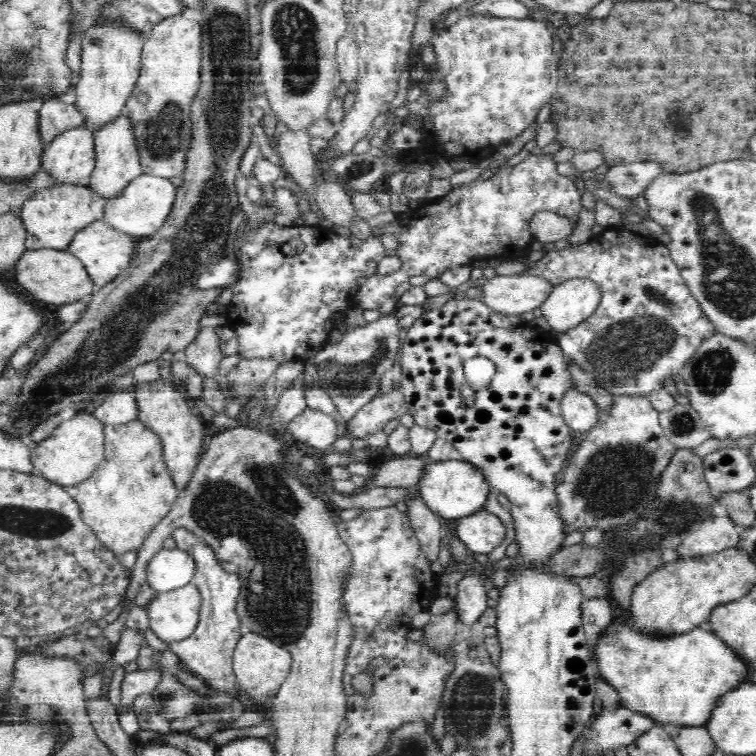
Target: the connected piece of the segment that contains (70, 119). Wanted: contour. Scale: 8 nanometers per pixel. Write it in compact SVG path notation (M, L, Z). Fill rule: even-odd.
M54 96L38 105L40 113L40 132L44 142L49 145L59 134L87 122L87 113L72 102L62 101Z

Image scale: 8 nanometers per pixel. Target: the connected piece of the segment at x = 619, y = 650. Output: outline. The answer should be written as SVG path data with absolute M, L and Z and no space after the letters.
M613 618L594 637L591 658L597 668L597 676L604 679L623 700L623 706L634 712L641 712L655 718L661 725L704 725L713 705L729 689L747 682L744 672L746 664L734 654L720 638L701 628L690 628L684 633L644 633L632 620Z

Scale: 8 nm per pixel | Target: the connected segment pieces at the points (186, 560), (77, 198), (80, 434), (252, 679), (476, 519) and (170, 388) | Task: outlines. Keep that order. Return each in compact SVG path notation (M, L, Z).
M160 548L146 567L146 576L157 593L168 592L193 581L196 560L186 549Z
M62 183L34 193L24 201L20 215L24 221L27 237L25 247L35 251L41 248L55 248L66 251L76 232L92 221L102 219L104 214L104 196L76 183Z
M93 413L73 414L72 418L66 419L48 438L41 440L31 450L33 468L45 479L62 486L75 486L84 482L105 459L105 427L103 421Z
M251 631L241 634L233 652L235 677L239 690L247 692L254 704L260 702L266 694L274 694L279 691L281 684L290 672L292 663L292 653L286 647L274 643L268 636L258 632Z
M486 510L458 522L457 536L476 553L492 552L492 549L505 543L508 536L508 525Z
M165 380L164 382L143 382L138 383L133 389L135 391L136 419L160 439L164 464L176 485L176 491L180 494L187 490L193 479L213 429L190 410L186 398L174 388L173 383L166 384Z

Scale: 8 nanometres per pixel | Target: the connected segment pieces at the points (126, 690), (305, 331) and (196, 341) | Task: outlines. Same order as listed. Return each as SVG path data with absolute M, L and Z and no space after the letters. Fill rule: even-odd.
M138 670L126 673L121 682L121 705L122 709L130 709L133 702L144 694L153 694L161 673L158 671L140 672Z
M266 223L257 231L244 232L238 236L240 245L240 269L237 280L231 285L232 301L226 306L225 325L236 332L238 358L268 359L276 366L286 363L300 363L310 370L315 356L330 345L330 333L345 322L350 310L363 308L361 304L362 277L377 276L380 261L386 256L386 248L376 237L358 238L350 231L348 236L339 236L334 230L328 230L319 224L291 225ZM290 238L300 238L305 249L299 255L291 257L281 252L280 244Z
M212 326L199 327L192 342L183 348L185 352L183 360L193 366L198 373L208 377L212 377L216 372L218 362L223 357L216 329Z

